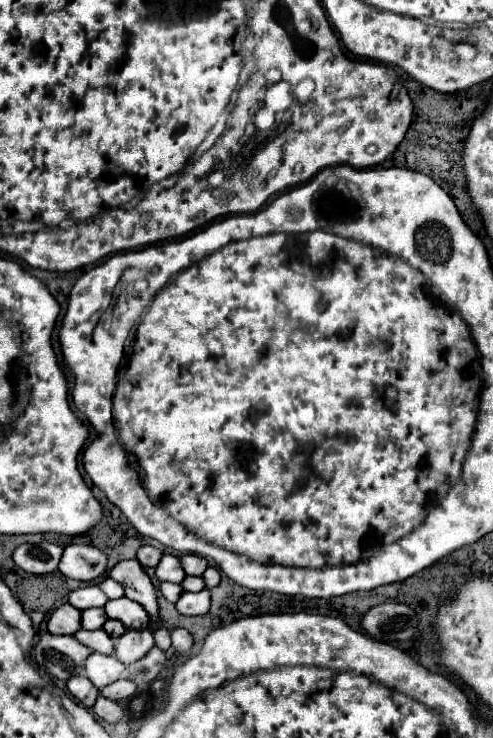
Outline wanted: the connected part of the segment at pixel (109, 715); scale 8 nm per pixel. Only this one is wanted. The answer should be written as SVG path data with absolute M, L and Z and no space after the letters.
M100 696L96 700L94 712L96 712L98 718L102 718L106 722L120 722L124 718L124 708L116 700L110 700L110 698L104 698L104 696Z

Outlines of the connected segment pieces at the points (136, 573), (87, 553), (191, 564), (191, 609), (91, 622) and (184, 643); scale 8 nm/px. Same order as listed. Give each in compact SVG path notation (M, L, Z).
M124 560L118 562L112 570L110 570L110 578L116 580L118 584L124 586L126 598L138 602L144 606L144 610L148 612L150 620L150 630L156 630L158 624L158 602L156 602L156 590L152 586L152 580L148 578L148 574L144 572L144 568L140 566L138 560Z
M68 544L60 560L58 570L66 576L102 576L106 572L108 558L102 550L90 544Z
M186 554L180 558L182 560L182 568L188 576L202 576L204 570L208 568L208 560L202 556L194 556L194 554Z
M204 588L200 592L184 592L176 602L176 608L184 616L202 616L210 608L210 590Z
M88 608L82 612L82 628L86 630L98 630L108 620L104 608Z
M184 628L172 630L172 648L176 652L188 652L192 648L192 634Z

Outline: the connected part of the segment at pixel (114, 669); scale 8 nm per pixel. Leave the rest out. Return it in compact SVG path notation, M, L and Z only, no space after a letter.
M96 652L90 654L84 664L86 676L98 690L102 690L106 684L120 680L124 668L126 666L120 660L116 660L116 656L112 656L112 654L104 656L104 654L96 654Z

